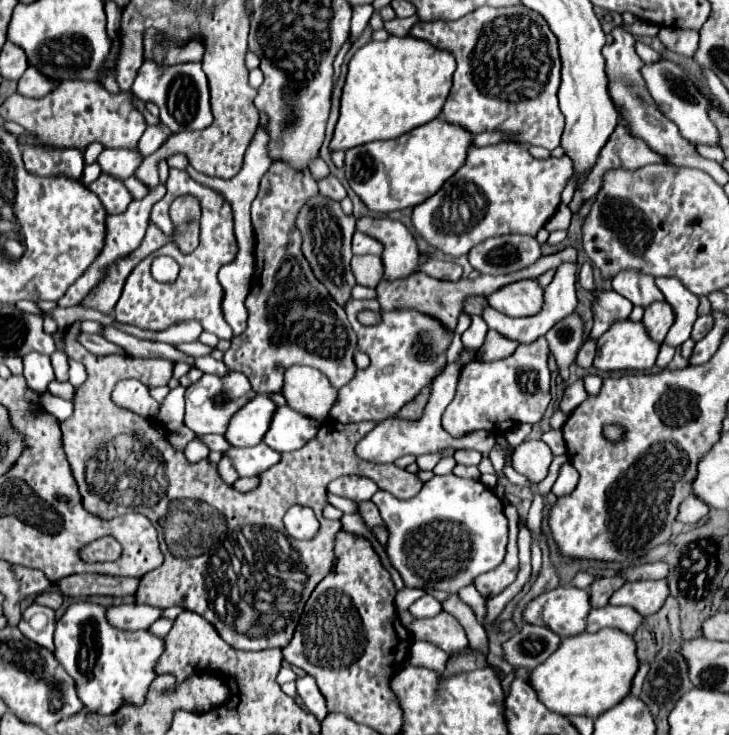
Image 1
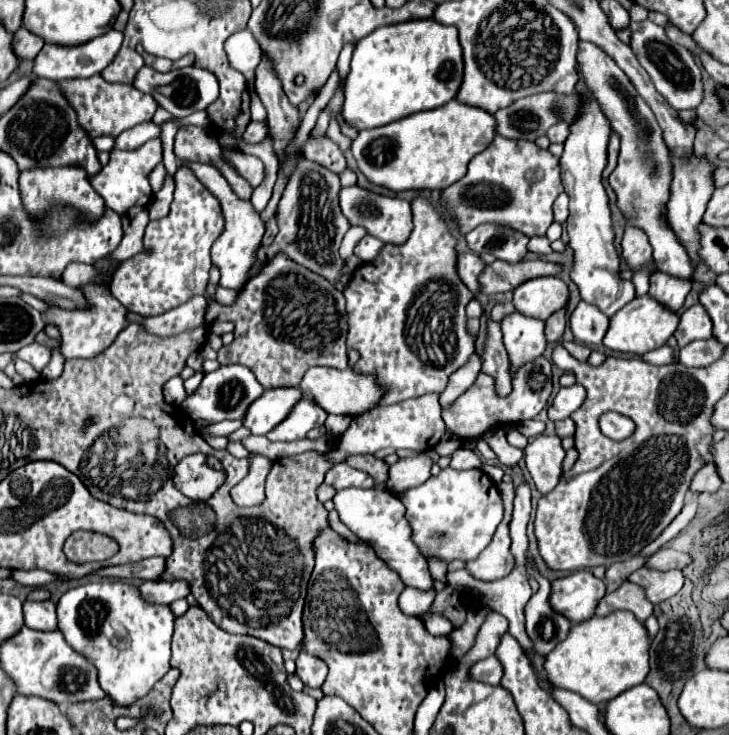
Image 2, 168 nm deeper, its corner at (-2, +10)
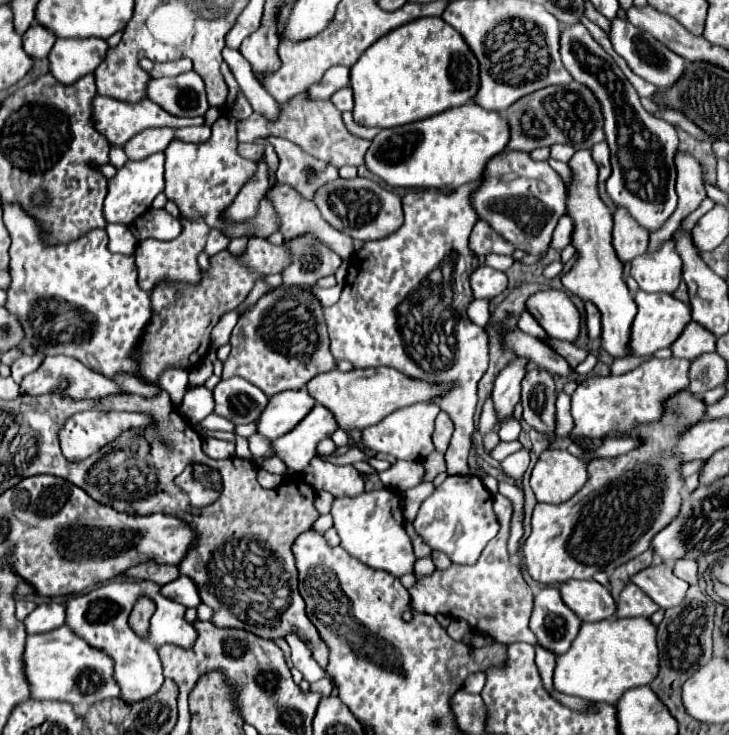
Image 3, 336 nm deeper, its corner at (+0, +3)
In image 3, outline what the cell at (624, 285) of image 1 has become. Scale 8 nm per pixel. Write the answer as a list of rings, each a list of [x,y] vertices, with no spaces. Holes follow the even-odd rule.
[[[616,207],[612,213],[614,229],[612,229],[612,245],[616,255],[622,259],[622,263],[632,261],[634,257],[642,255],[648,249],[648,233],[642,229],[626,209]]]

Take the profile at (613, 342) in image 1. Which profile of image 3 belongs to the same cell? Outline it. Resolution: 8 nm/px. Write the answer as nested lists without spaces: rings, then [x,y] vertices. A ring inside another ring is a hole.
[[[638,291],[636,305],[638,305],[638,315],[632,325],[630,349],[638,357],[650,357],[650,355],[654,355],[654,351],[658,351],[662,347],[670,347],[680,337],[684,327],[690,323],[690,307],[686,303],[678,301],[674,295]]]

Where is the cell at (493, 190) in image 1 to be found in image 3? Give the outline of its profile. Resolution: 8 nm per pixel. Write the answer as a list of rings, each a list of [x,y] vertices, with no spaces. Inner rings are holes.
[[[510,149],[490,159],[486,165],[484,181],[472,195],[472,205],[480,219],[488,221],[490,227],[516,249],[540,257],[544,257],[550,247],[552,231],[558,225],[558,219],[568,213],[566,187],[560,175],[550,169],[546,161],[534,161],[530,153]]]

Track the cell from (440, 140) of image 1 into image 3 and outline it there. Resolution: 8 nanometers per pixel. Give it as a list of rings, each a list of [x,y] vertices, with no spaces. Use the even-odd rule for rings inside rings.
[[[466,103],[460,107],[452,107],[444,113],[432,115],[428,119],[382,129],[374,139],[366,153],[366,167],[382,177],[392,187],[424,187],[424,189],[458,189],[470,181],[482,179],[486,163],[502,153],[510,141],[508,121],[502,113],[494,113],[490,109],[482,109],[476,103]]]

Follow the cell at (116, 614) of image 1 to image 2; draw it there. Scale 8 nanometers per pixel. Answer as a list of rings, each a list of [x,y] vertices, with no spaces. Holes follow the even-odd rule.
[[[152,580],[152,582],[144,582],[138,590],[146,602],[156,602],[156,604],[170,604],[190,594],[188,584],[182,580],[174,580],[174,582]]]

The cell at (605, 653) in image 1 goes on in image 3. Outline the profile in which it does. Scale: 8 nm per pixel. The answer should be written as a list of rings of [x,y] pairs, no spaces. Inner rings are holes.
[[[634,617],[634,619],[604,619],[604,621],[596,621],[596,623],[584,623],[578,637],[572,641],[572,647],[564,653],[564,655],[558,655],[556,659],[556,669],[554,669],[554,687],[560,691],[560,693],[566,693],[566,695],[574,695],[574,697],[582,697],[582,699],[588,699],[588,701],[604,701],[604,703],[612,703],[616,705],[618,699],[624,695],[624,691],[632,689],[632,687],[640,687],[640,685],[650,685],[650,681],[654,681],[654,677],[658,675],[658,663],[660,663],[660,657],[658,657],[658,647],[656,647],[656,631],[658,627],[652,625],[652,621],[648,617]]]

